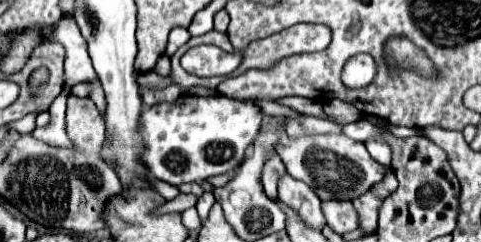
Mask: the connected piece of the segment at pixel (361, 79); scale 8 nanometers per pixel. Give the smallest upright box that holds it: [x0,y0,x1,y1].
[341,55,375,89]

